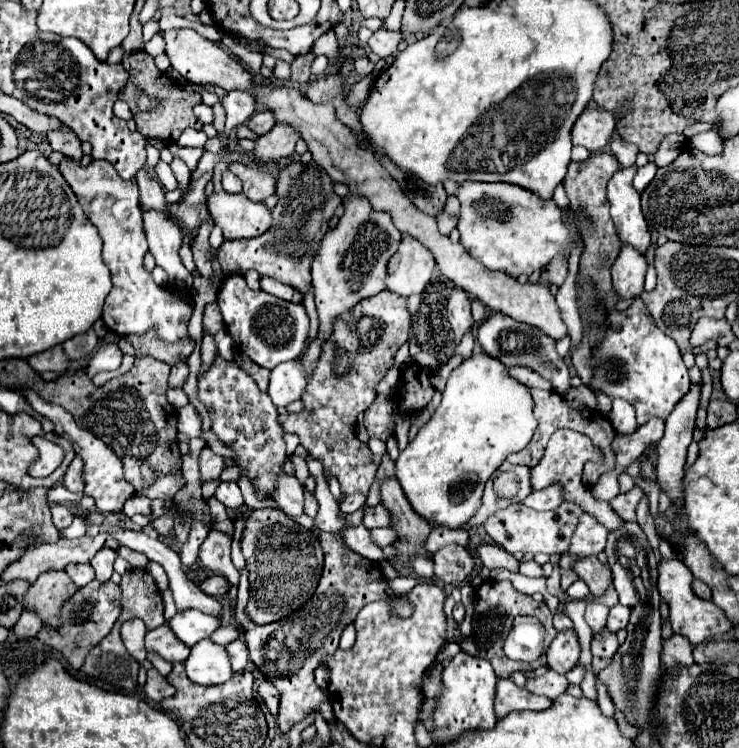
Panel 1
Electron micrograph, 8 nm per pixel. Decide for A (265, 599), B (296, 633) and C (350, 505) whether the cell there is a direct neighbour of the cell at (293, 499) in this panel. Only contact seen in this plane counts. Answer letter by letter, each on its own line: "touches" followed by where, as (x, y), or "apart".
A: touches (286, 513)
B: apart
C: apart

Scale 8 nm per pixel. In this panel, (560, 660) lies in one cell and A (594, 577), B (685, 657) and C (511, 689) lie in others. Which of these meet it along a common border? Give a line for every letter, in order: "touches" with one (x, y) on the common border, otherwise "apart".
A: apart
B: apart
C: apart

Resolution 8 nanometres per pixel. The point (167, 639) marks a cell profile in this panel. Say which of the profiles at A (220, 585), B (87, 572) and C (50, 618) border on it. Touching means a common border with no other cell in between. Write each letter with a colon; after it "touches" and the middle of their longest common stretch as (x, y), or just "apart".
A: apart
B: apart
C: apart

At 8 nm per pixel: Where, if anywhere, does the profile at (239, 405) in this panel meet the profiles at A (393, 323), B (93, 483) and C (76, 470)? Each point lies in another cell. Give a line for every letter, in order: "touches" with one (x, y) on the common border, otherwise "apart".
A: touches (280, 424)
B: apart
C: apart

